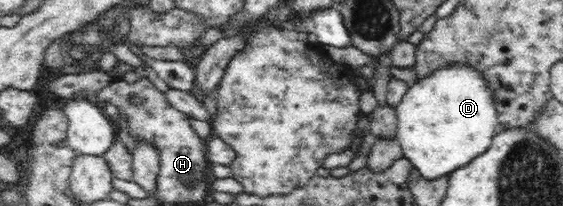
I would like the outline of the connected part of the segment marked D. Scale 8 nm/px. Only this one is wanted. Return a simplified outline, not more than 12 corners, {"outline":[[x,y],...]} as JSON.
{"outline":[[469,61],[409,84],[396,138],[426,179],[488,151],[500,123]]}

